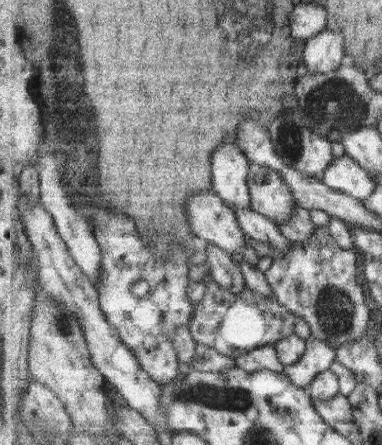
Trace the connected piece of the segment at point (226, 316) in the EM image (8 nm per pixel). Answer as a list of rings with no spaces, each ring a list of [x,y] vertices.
[[[208,274],[203,281],[208,285],[208,294],[197,303],[191,327],[200,344],[208,344],[222,353],[239,358],[265,345],[276,345],[278,341],[294,334],[306,339],[313,336],[313,325],[306,317],[298,315],[278,298],[261,294],[254,288],[236,293],[224,288],[213,274]]]

